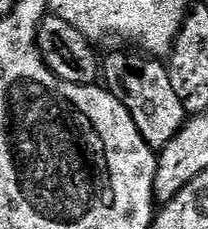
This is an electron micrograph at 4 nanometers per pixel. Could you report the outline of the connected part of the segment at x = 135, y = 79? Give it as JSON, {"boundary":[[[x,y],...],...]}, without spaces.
{"boundary":[[[134,48],[126,49],[130,50],[114,50],[107,58],[103,57],[101,59],[100,74],[104,79],[105,89],[109,90],[112,96],[116,96],[116,100],[120,100],[120,104],[124,104],[124,108],[128,108],[128,116],[132,116],[132,124],[136,124],[140,136],[148,143],[150,149],[161,152],[180,132],[182,125],[188,121],[186,109],[184,104],[180,104],[180,100],[176,97],[176,91],[172,89],[169,69],[163,63],[161,66],[158,63],[161,61],[157,57],[147,56]]]}

